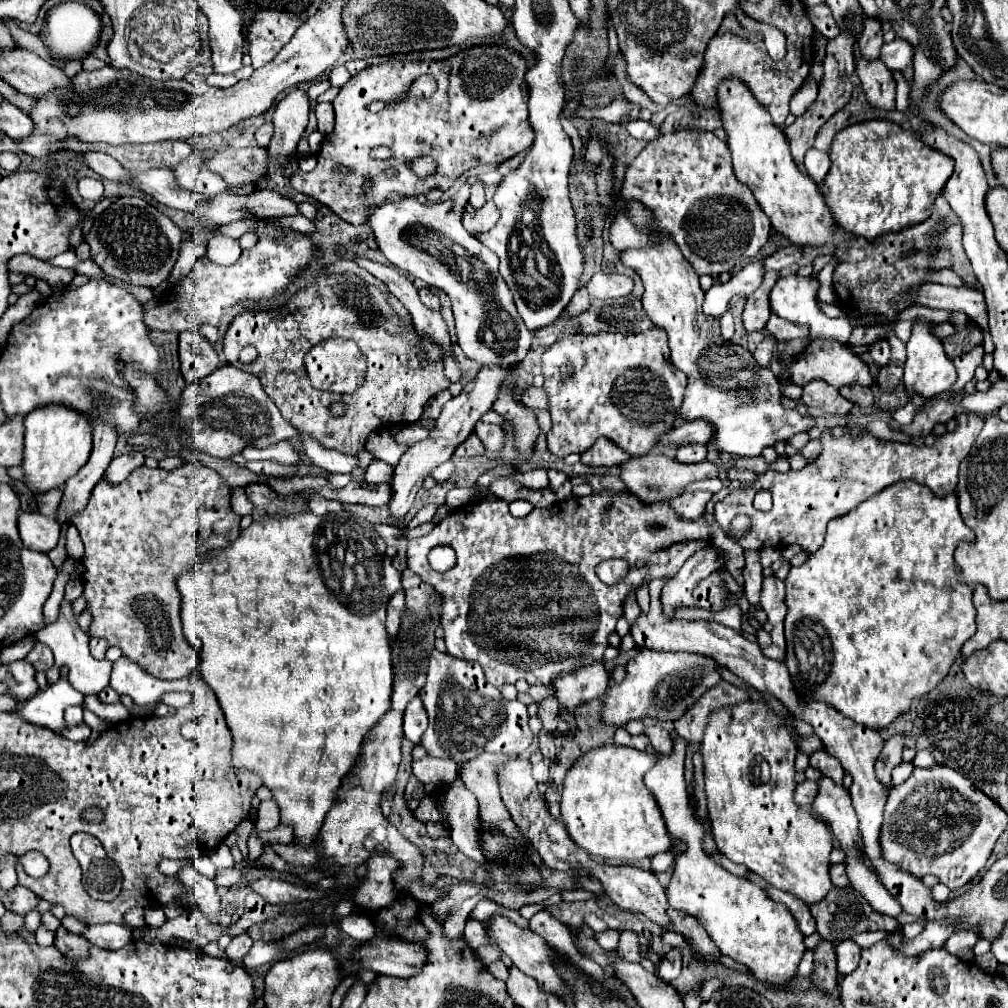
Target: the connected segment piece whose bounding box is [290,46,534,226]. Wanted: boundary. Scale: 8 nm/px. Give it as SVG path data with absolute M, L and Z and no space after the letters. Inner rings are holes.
M502 46L466 48L462 54L442 62L392 60L368 66L352 76L332 102L336 126L328 136L328 142L322 142L320 154L316 156L318 166L312 172L294 172L290 184L294 190L322 202L354 226L364 224L368 208L372 204L382 204L392 192L400 196L420 196L428 194L432 188L448 190L456 178L478 164L504 162L534 142L534 130L528 122L528 86L522 80L524 74L524 58ZM423 74L438 80L438 92L442 88L440 78L448 80L446 116L438 116L438 92L428 100L408 96L412 83ZM374 100L386 104L378 114L366 110L366 104ZM376 146L390 148L390 160L372 160L370 150ZM422 156L432 156L436 160L436 170L426 178L420 178L410 170L410 162ZM338 166L348 168L350 172L336 172ZM388 166L398 170L396 178L382 174ZM364 178L374 182L370 194L362 194Z

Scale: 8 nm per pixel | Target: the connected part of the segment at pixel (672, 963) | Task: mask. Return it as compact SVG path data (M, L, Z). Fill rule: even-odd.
M672 948L672 954L668 954L658 966L658 978L664 982L674 982L680 976L680 968L682 968L682 954L678 948Z

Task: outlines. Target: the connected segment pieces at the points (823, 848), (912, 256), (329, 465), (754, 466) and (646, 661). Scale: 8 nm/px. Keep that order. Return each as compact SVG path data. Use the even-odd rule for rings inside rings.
M752 700L710 712L700 748L704 760L704 790L718 850L732 862L746 864L774 888L786 890L806 904L814 904L832 888L828 864L834 844L824 820L794 802L796 752L798 748L782 718L764 702ZM756 754L760 754L772 770L772 778L758 786L748 778L748 766Z
M938 196L934 202L934 210L930 218L924 222L904 228L898 234L886 234L874 242L866 242L864 238L850 238L842 244L838 244L836 254L842 258L838 268L834 270L834 292L836 292L836 304L842 308L842 312L848 318L860 316L874 316L878 318L878 324L886 330L886 340L890 344L890 362L888 366L882 366L876 376L876 386L882 392L894 392L904 374L904 358L906 358L906 344L892 332L892 324L896 324L896 318L902 310L914 306L914 300L910 300L910 292L916 290L922 284L928 284L928 272L930 270L942 270L950 268L954 270L966 288L976 288L978 280L972 274L972 266L966 258L966 252L962 248L962 226L956 214L952 214L952 208L948 202Z
M306 436L306 452L314 460L316 466L320 466L320 468L324 468L328 472L340 472L340 474L350 474L352 468L368 466L372 462L372 454L370 452L362 452L358 456L342 454L338 450L322 448L318 442L314 442L308 436Z
M756 456L756 458L740 458L736 462L730 462L728 468L746 468L746 470L752 470L756 474L762 474L766 472L770 466L766 464L766 460L762 456Z
M640 650L626 664L626 678L622 684L614 684L604 694L604 722L626 726L630 720L658 718L658 720L678 720L706 690L716 686L720 676L720 664L708 656L692 652L658 652Z

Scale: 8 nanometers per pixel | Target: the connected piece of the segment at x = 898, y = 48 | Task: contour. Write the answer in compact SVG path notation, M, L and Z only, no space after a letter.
M894 38L882 46L880 62L884 62L890 70L904 70L912 62L912 46L902 38Z

